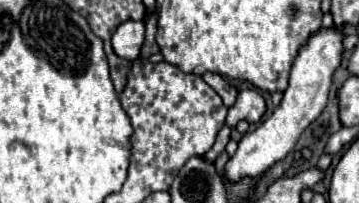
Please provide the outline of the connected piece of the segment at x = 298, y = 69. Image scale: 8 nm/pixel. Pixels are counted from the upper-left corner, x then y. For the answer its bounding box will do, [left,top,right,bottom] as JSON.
[225,27,343,181]

